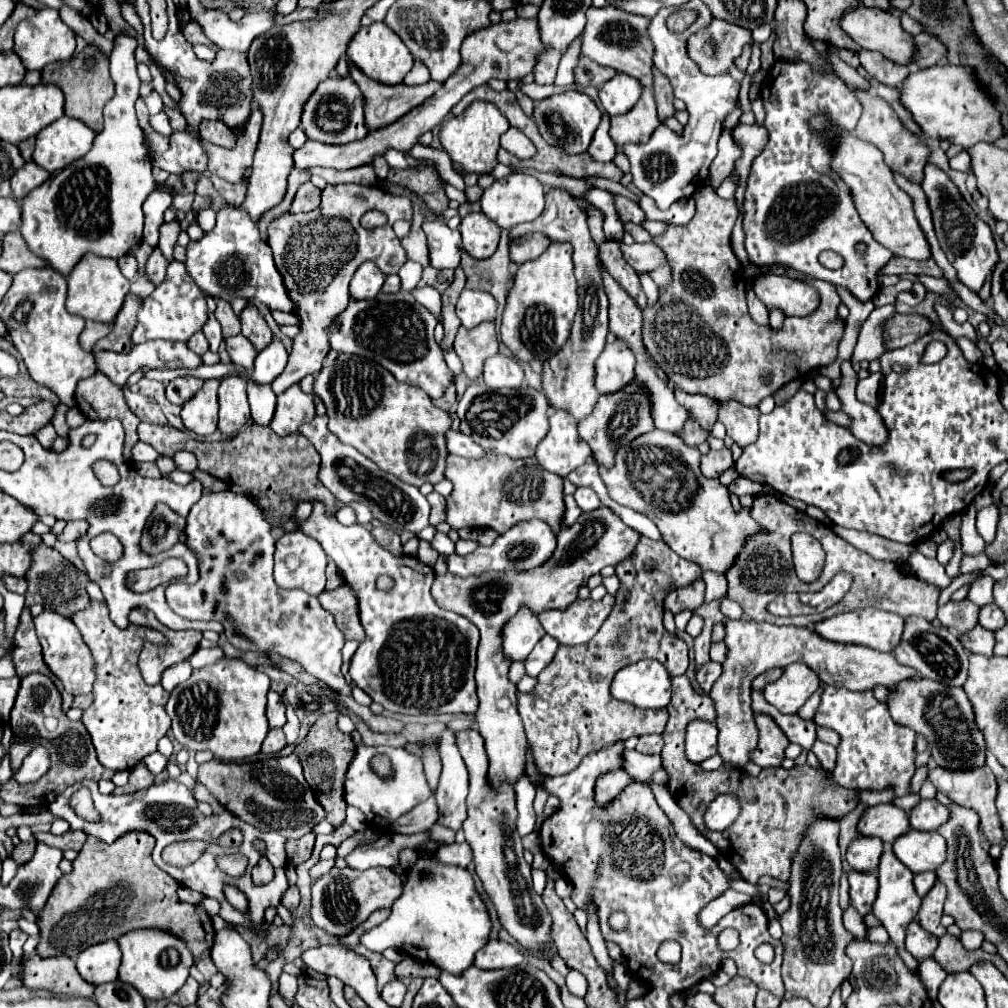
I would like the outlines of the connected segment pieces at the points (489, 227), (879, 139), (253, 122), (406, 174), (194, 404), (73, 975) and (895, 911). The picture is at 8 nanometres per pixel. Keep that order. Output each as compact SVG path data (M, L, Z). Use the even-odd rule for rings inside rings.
M469 212L461 220L459 232L463 236L463 250L475 260L485 260L497 250L499 226L481 212Z
M857 92L857 98L863 106L863 114L861 114L861 120L855 128L855 136L877 146L883 156L885 156L885 162L891 170L895 172L901 172L903 176L907 176L911 182L921 182L923 178L923 166L927 164L929 160L929 148L925 146L925 142L921 138L917 138L915 134L911 134L897 118L897 114L889 108L889 104L885 100L881 100L879 96L873 96L869 92Z
M253 104L251 116L249 116L249 120L245 124L245 132L237 138L237 146L231 148L231 150L215 146L215 144L199 138L201 146L205 148L205 152L209 156L207 172L217 174L223 180L243 184L245 182L245 170L251 168L251 162L253 162L255 148L257 148L260 137L262 120L261 112Z
M423 164L423 166L411 166L407 170L391 168L387 180L419 194L427 202L427 208L437 214L443 212L449 204L449 198L445 196L445 182L441 180L439 172L433 166Z
M211 378L203 388L181 408L181 420L187 430L209 436L217 430L217 390L221 380Z
M39 954L29 958L23 956L19 978L23 986L31 990L45 990L53 996L91 998L95 990L79 976L75 962L69 956L53 958L41 958Z
M889 844L885 846L885 852L883 852L883 856L881 856L877 874L879 874L879 894L877 894L877 900L875 900L875 904L873 904L873 914L881 920L881 924L883 924L885 930L889 932L891 942L897 946L897 954L901 956L901 960L905 962L905 966L907 966L909 970L917 970L917 966L919 966L917 960L905 950L905 944L903 944L903 942L905 942L907 926L915 920L917 910L919 910L919 904L921 904L921 898L917 896L917 892L915 892L915 888L913 888L913 874L911 874L911 870L909 870L905 864L901 864L901 862L897 860L897 856L893 854L893 850L891 850Z

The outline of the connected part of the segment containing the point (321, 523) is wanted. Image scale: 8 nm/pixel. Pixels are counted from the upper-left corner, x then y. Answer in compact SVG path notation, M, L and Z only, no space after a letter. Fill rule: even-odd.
M313 500L313 512L299 528L321 544L325 554L341 570L345 582L357 592L359 616L367 636L351 660L349 674L353 682L389 712L475 714L477 692L473 674L479 632L465 616L437 606L429 592L433 570L413 556L393 556L359 524L339 524L319 500ZM383 574L393 578L389 592L375 586L375 580Z

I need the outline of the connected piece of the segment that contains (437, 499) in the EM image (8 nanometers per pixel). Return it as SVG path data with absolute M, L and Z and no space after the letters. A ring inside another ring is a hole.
M431 492L431 494L427 496L427 500L429 500L429 504L431 504L429 522L431 522L433 526L437 526L439 522L445 522L445 498L443 498L441 494L437 494L437 492Z

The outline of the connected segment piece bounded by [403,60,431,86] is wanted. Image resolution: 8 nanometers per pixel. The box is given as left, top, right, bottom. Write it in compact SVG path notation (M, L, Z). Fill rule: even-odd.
M415 60L415 66L413 66L413 70L405 76L405 84L409 84L409 86L413 86L413 84L425 84L425 82L429 82L431 78L429 78L429 70L427 70L427 66L423 64L423 62L419 62L419 60Z

